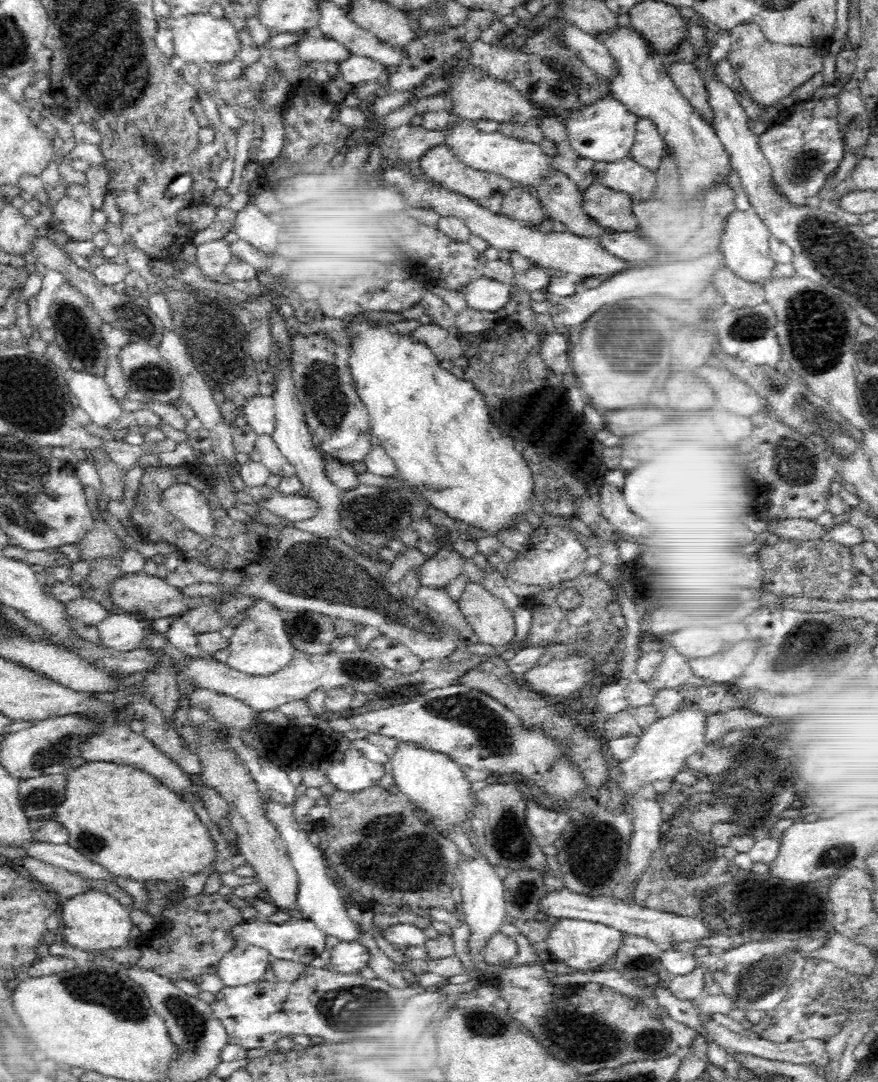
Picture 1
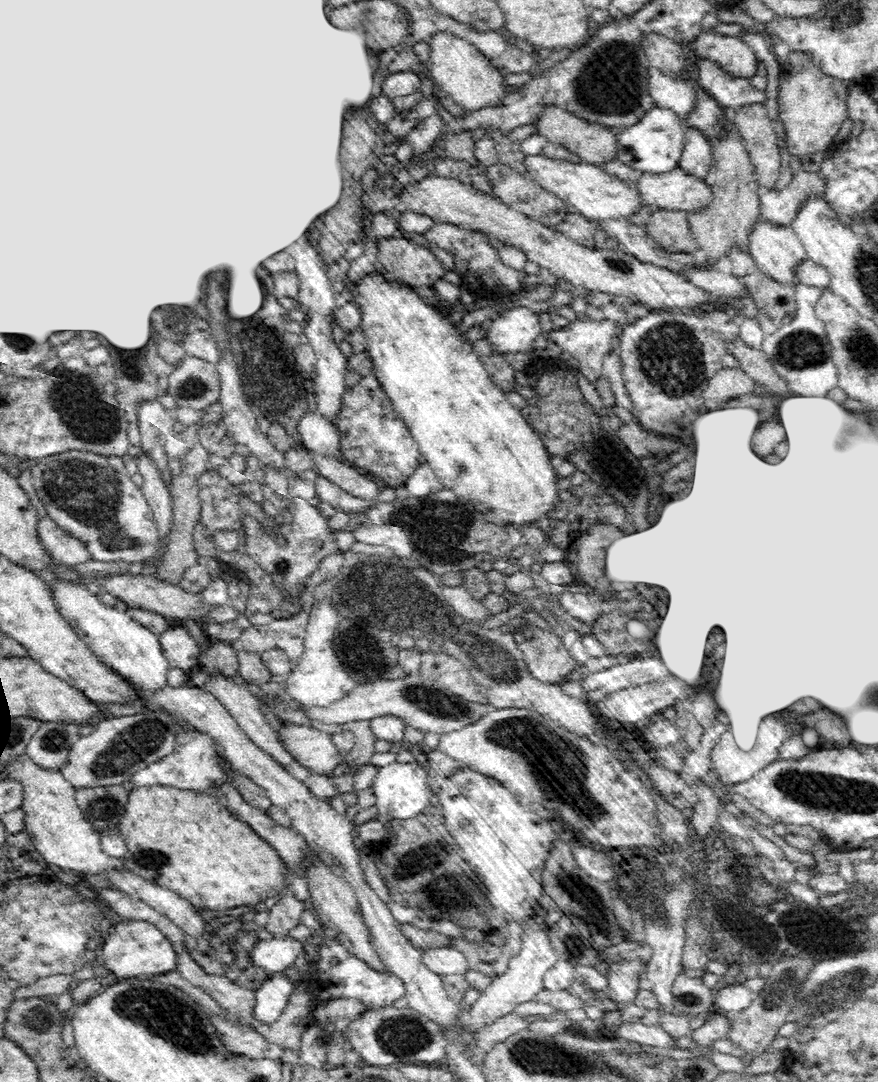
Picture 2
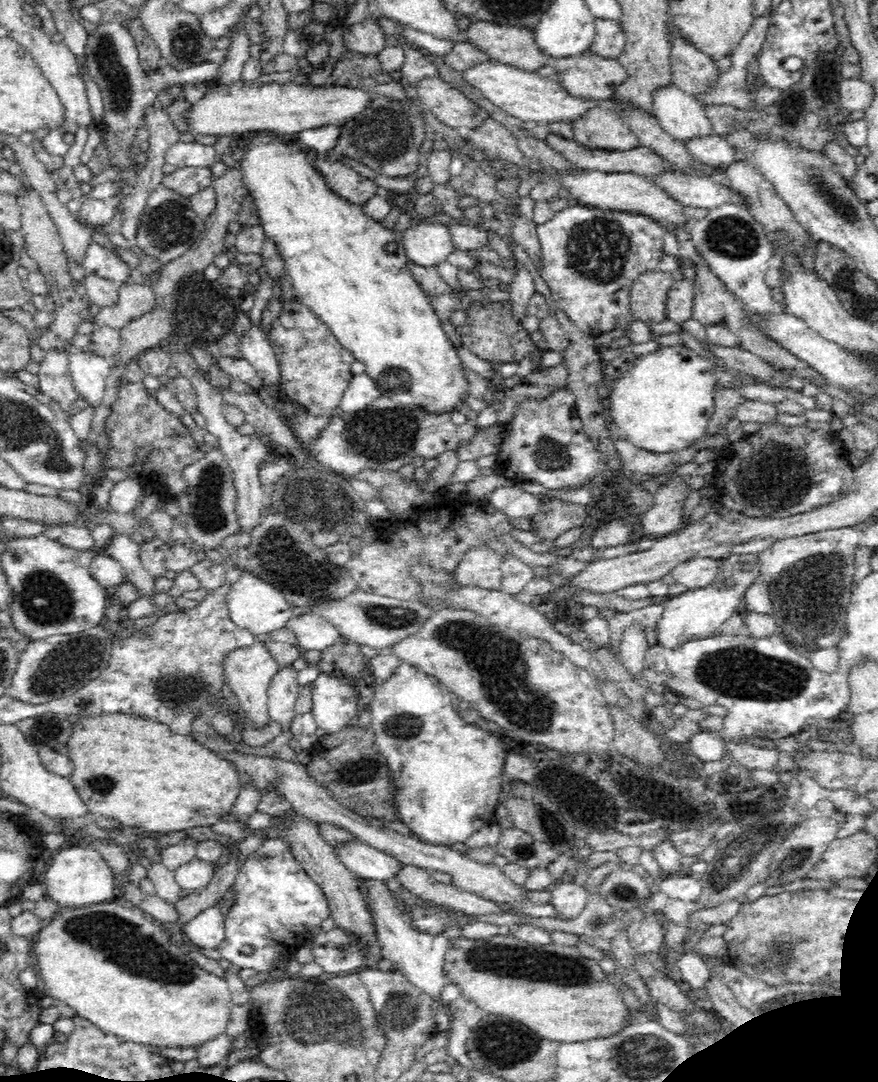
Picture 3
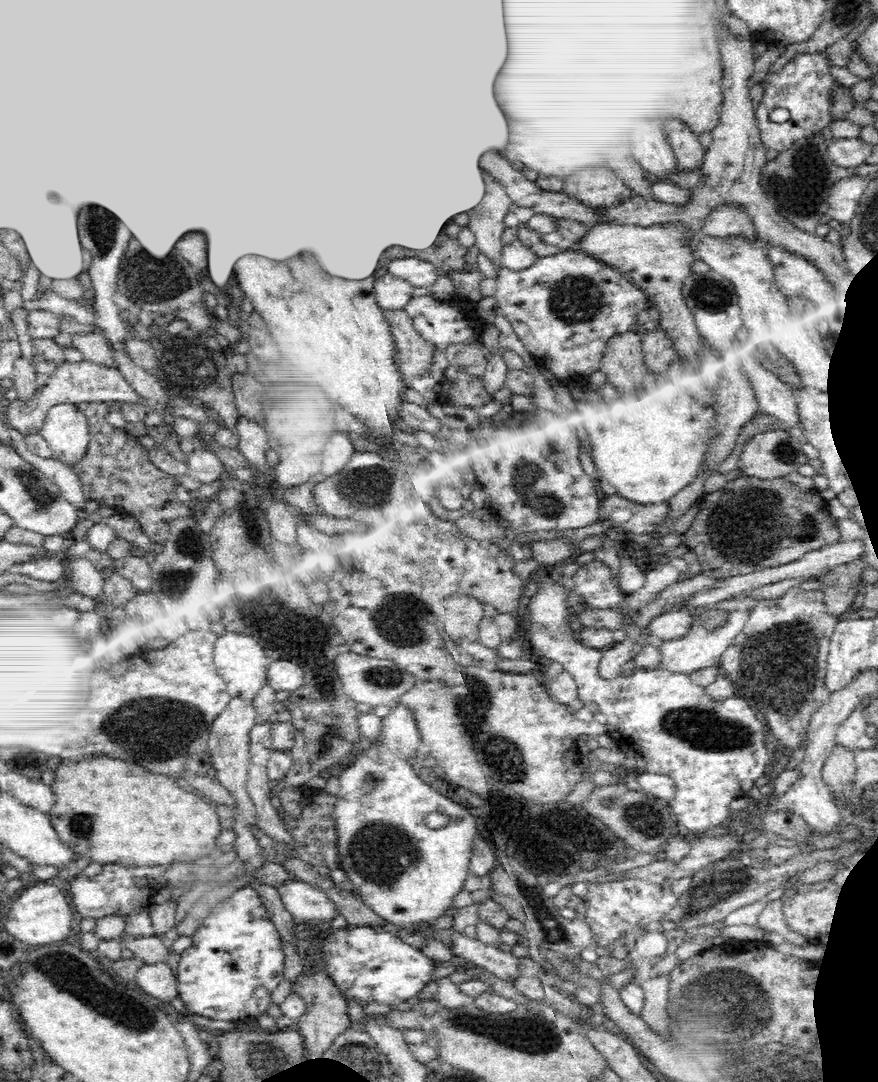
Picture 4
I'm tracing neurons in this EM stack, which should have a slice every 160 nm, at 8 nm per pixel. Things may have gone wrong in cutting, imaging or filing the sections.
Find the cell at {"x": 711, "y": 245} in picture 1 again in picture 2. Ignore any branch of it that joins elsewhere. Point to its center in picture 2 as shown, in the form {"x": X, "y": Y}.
{"x": 780, "y": 208}

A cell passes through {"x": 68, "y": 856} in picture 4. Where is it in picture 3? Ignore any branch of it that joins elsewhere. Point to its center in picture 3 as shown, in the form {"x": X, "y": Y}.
{"x": 22, "y": 777}

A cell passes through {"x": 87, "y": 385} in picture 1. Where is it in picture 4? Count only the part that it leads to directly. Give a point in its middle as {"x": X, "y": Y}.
{"x": 67, "y": 431}

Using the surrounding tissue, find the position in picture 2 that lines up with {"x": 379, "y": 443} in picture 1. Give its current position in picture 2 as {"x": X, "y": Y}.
{"x": 423, "y": 462}

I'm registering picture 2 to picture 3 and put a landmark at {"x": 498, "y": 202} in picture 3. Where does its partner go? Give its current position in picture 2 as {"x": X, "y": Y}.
{"x": 575, "y": 298}

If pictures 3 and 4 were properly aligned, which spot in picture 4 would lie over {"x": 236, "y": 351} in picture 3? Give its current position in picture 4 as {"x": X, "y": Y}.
{"x": 214, "y": 404}

